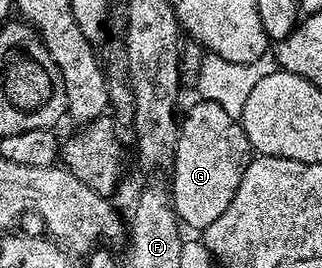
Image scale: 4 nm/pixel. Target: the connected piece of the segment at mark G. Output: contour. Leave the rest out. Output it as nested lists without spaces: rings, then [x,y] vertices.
[[[200,98],[198,102],[188,109],[187,116],[184,119],[182,116],[178,124],[175,173],[169,182],[169,190],[180,224],[184,228],[202,229],[213,225],[213,221],[229,209],[229,201],[233,201],[237,185],[241,185],[241,177],[253,158],[253,152],[240,120],[229,117],[217,101]]]

